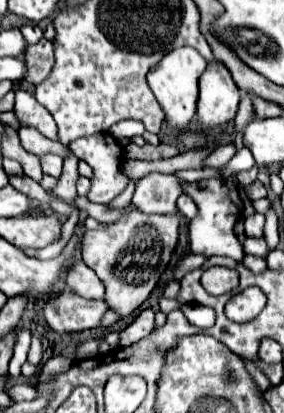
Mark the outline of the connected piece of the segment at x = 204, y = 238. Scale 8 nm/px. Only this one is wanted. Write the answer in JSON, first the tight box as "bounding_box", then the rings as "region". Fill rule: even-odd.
{"bounding_box":[185,180,245,262],"region":[[[209,180],[209,182],[205,182],[205,188],[201,188],[201,184],[193,182],[193,184],[185,186],[185,194],[189,194],[199,208],[199,214],[189,224],[191,252],[203,254],[205,258],[227,256],[227,258],[233,258],[233,260],[241,262],[245,252],[243,252],[235,232],[233,232],[233,226],[239,218],[239,208],[229,200],[229,190],[227,190],[225,182],[223,180]]]}

